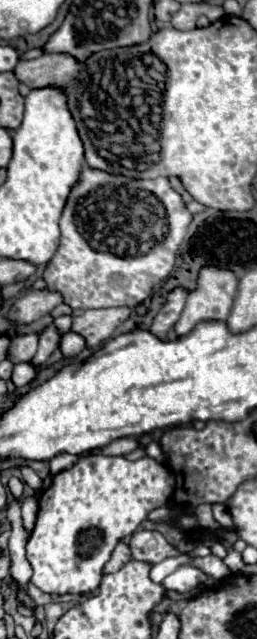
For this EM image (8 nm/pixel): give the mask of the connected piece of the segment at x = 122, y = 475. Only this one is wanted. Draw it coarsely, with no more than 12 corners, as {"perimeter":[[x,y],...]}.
{"perimeter":[[86,456],[42,492],[32,584],[90,594],[172,500],[154,458]]}

